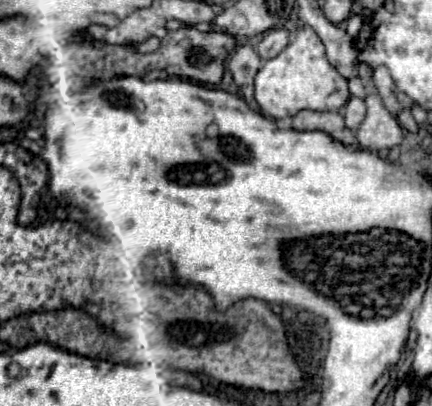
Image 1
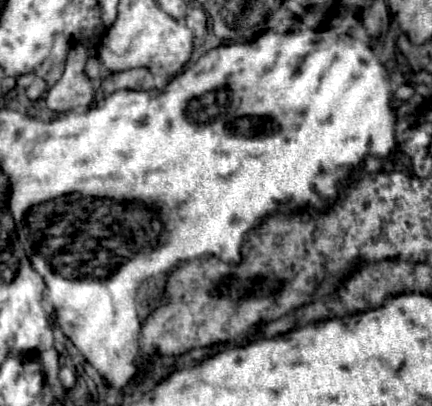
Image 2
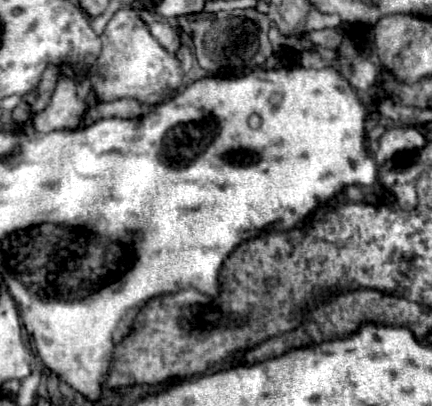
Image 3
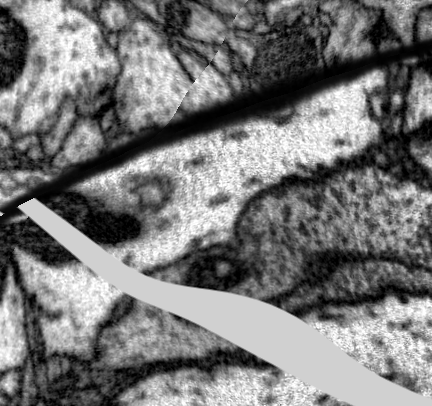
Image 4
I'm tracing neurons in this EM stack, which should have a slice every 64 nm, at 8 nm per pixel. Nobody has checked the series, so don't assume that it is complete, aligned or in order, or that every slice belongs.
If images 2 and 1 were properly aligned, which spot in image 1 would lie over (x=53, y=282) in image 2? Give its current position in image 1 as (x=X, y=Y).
(x=406, y=316)

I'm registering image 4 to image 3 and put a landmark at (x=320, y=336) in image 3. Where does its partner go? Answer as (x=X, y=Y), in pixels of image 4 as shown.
(x=351, y=302)

